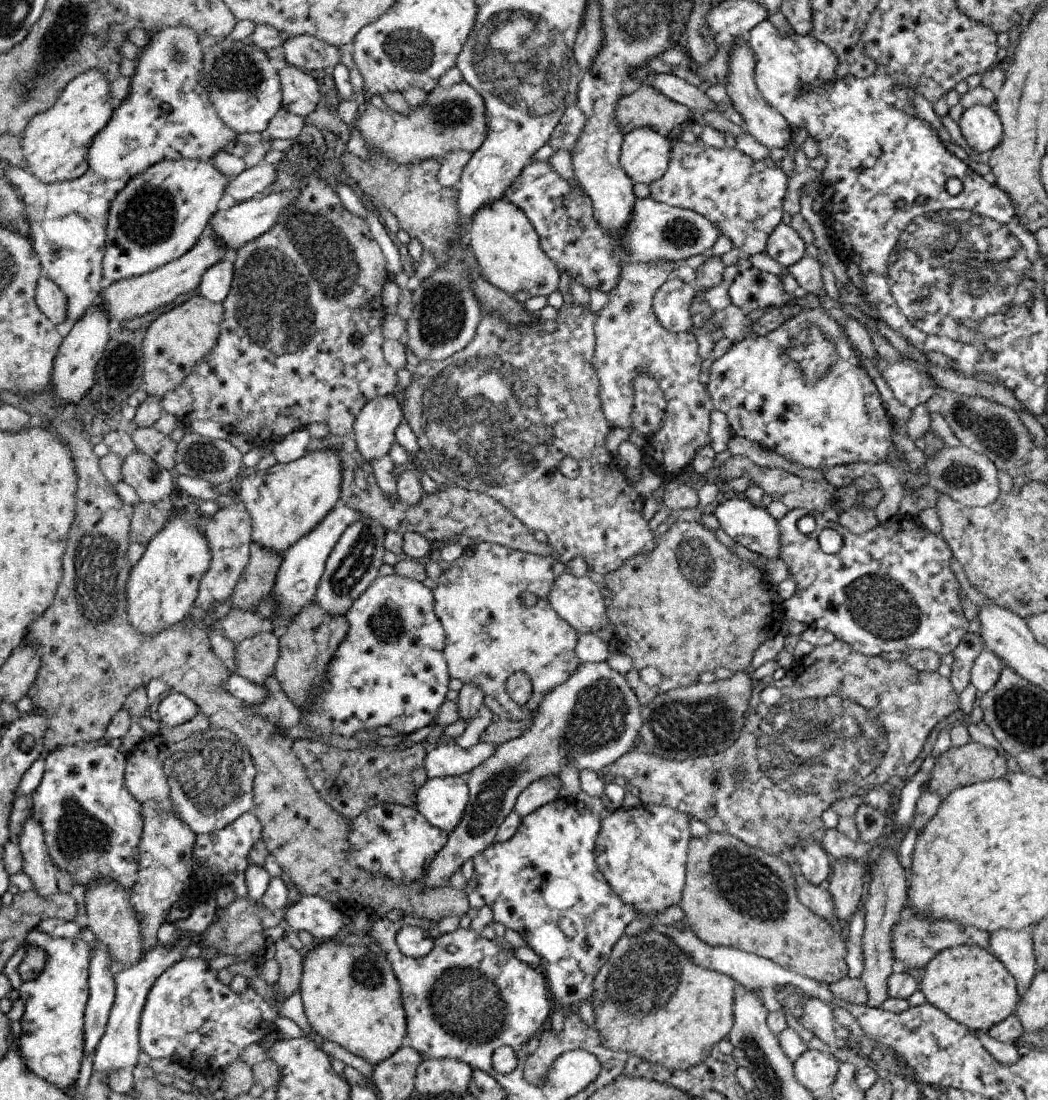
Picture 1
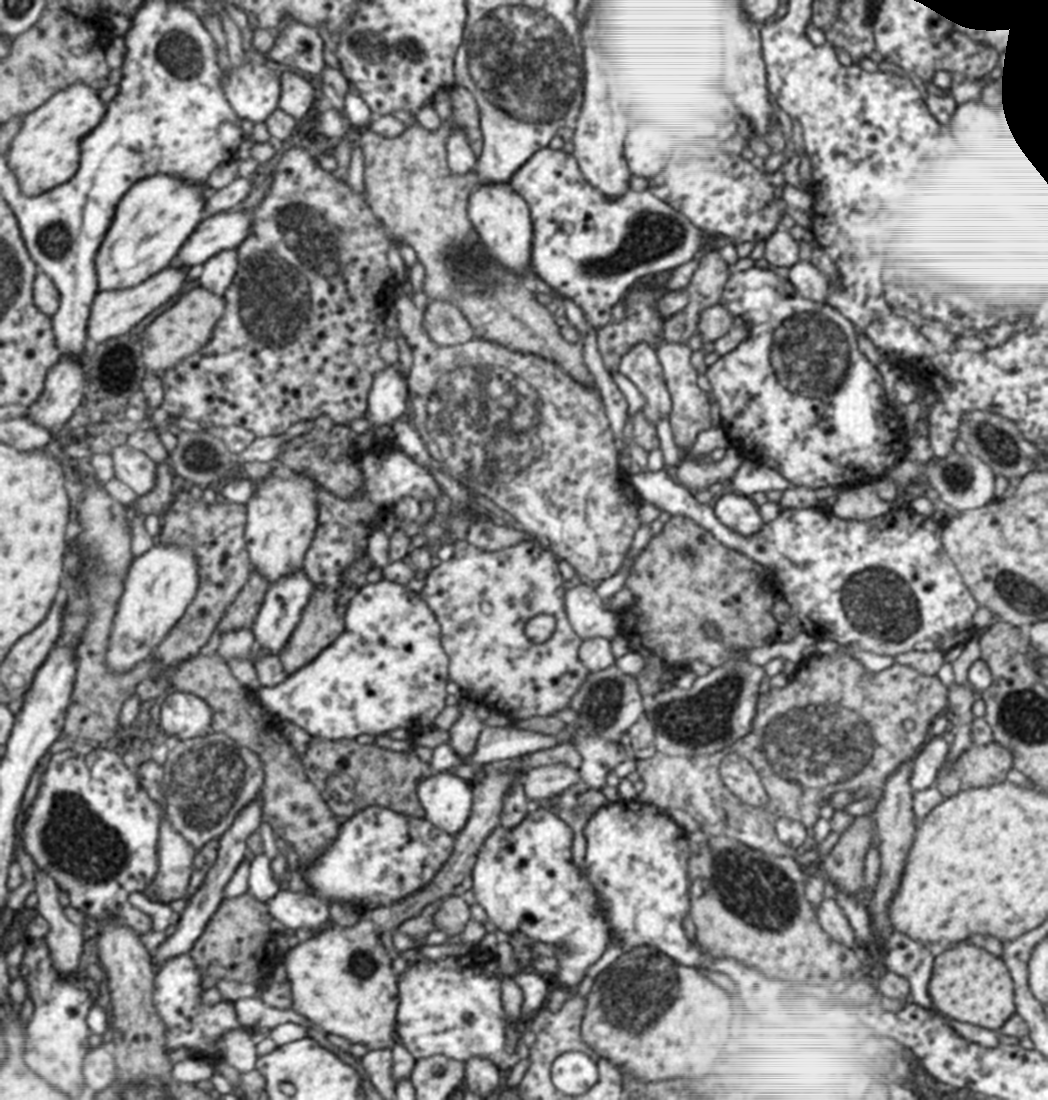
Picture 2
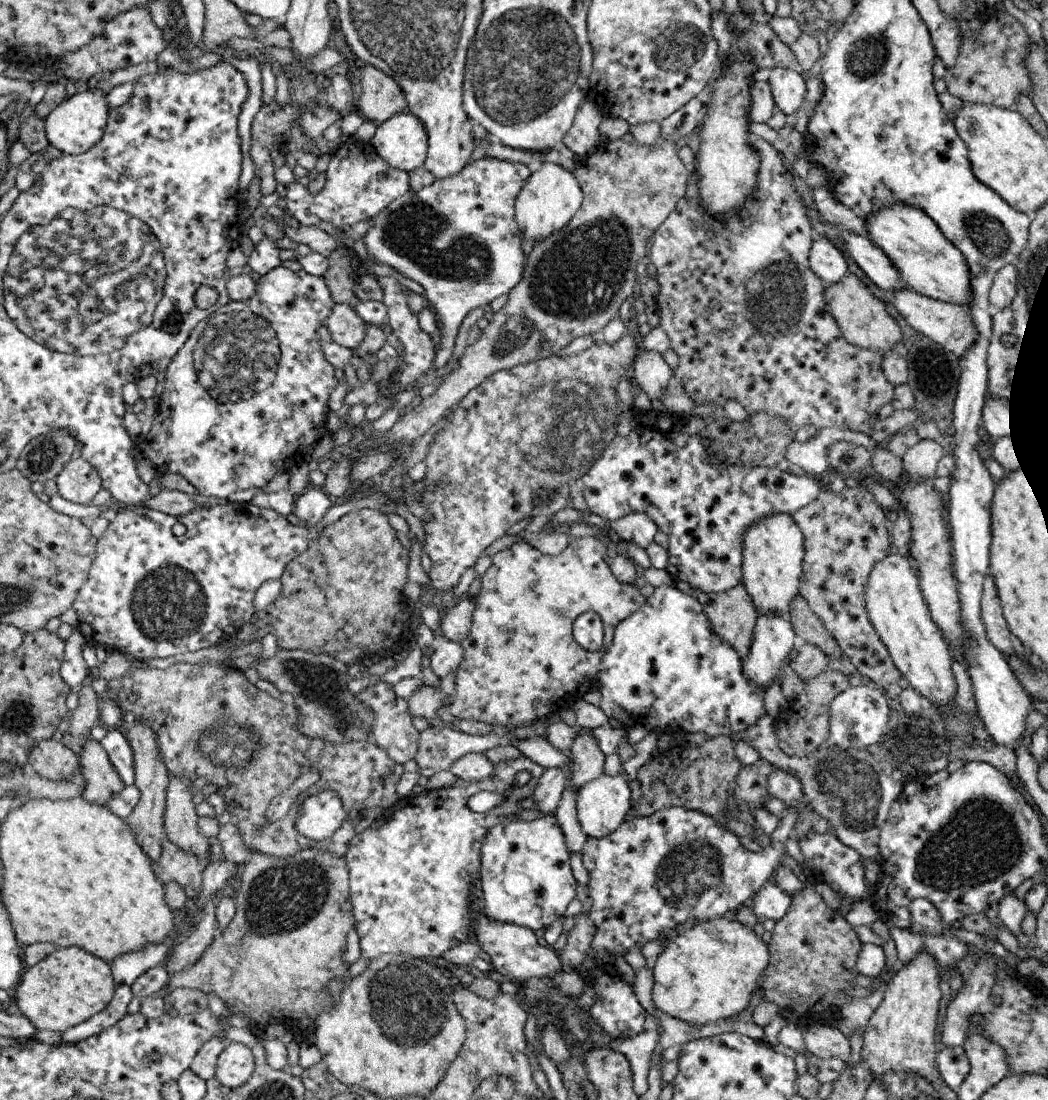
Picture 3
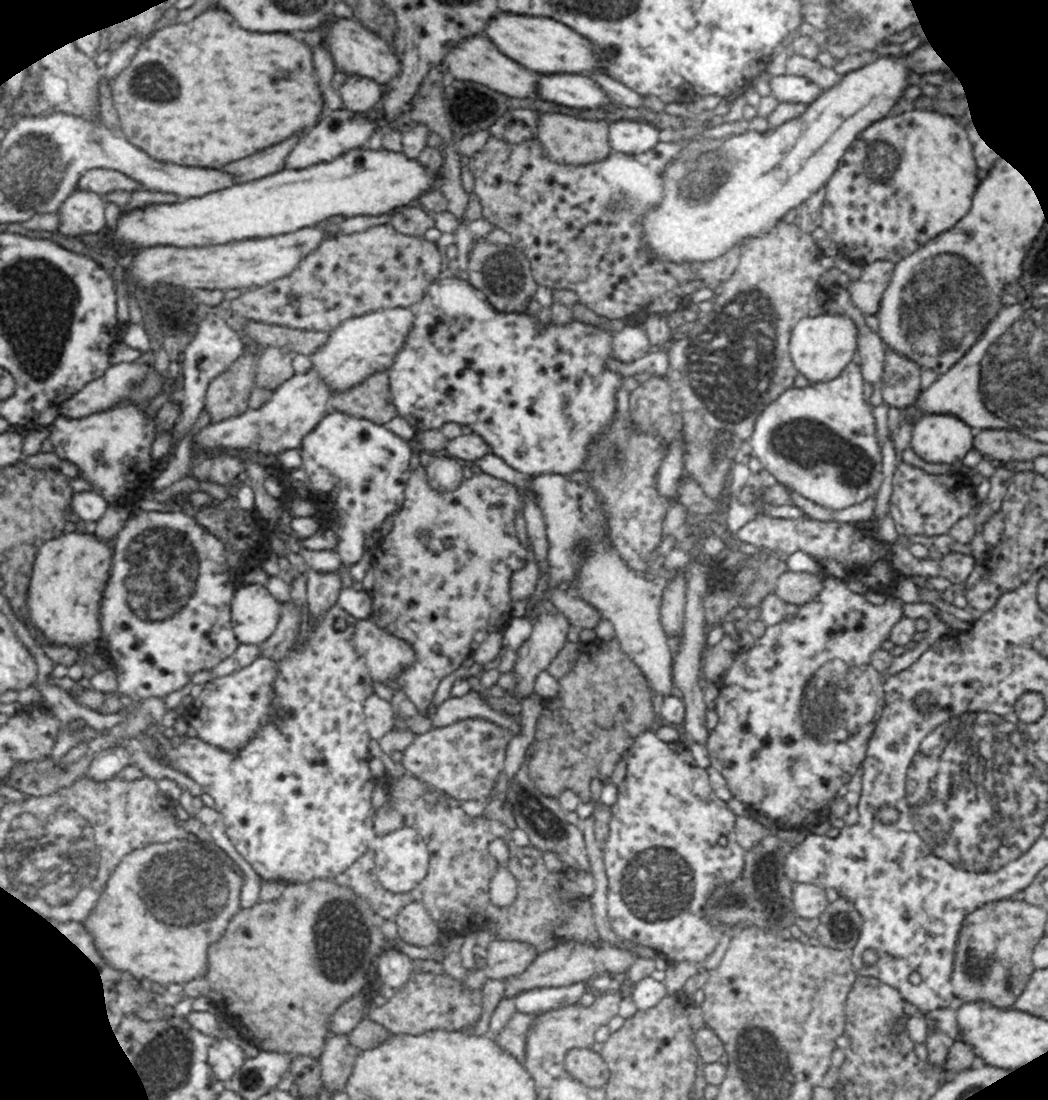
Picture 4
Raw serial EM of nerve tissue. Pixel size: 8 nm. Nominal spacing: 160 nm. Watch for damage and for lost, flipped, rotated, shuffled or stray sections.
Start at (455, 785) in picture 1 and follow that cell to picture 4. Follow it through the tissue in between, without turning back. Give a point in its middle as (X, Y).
(255, 613)

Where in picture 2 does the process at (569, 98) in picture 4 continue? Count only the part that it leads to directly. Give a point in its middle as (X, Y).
(225, 232)

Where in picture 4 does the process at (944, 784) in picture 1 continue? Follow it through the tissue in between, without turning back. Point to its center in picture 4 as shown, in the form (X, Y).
(586, 1067)

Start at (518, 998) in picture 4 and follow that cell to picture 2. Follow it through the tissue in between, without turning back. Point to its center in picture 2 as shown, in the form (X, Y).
(932, 758)

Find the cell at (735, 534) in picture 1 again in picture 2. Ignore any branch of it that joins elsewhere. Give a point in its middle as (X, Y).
(738, 512)

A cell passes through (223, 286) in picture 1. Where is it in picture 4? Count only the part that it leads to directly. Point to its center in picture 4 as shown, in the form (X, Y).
(636, 138)

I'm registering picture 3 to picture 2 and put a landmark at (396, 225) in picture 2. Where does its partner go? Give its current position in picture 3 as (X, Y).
(651, 225)

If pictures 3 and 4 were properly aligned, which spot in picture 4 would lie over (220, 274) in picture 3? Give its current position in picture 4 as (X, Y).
(915, 673)

